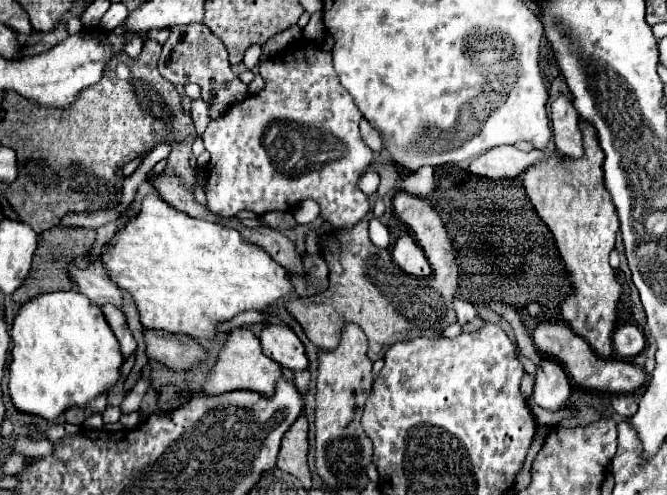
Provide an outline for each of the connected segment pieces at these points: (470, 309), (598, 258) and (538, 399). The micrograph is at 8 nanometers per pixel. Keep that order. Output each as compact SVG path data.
M454 299L454 311L456 311L456 317L460 321L460 325L472 321L476 317L476 309L472 303L466 303L466 301L460 301L460 299Z
M582 121L584 155L572 159L566 155L548 155L530 167L524 175L524 189L540 219L550 227L564 265L570 273L572 295L562 303L564 323L584 337L592 349L608 359L612 355L612 329L616 321L616 303L620 299L620 285L614 269L608 265L608 255L614 249L618 233L618 213L604 187L604 151L600 149L596 129Z
M542 357L542 365L536 369L536 383L532 399L538 407L558 411L570 397L570 381L564 367L552 359Z

